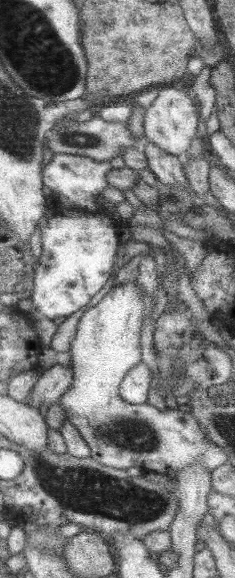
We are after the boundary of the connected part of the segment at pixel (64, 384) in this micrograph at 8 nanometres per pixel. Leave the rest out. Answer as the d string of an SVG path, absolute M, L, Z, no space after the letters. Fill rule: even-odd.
M55 364L43 372L38 384L32 390L32 396L26 403L36 408L40 408L42 405L50 407L58 403L62 395L72 386L74 378L75 372L71 365Z

